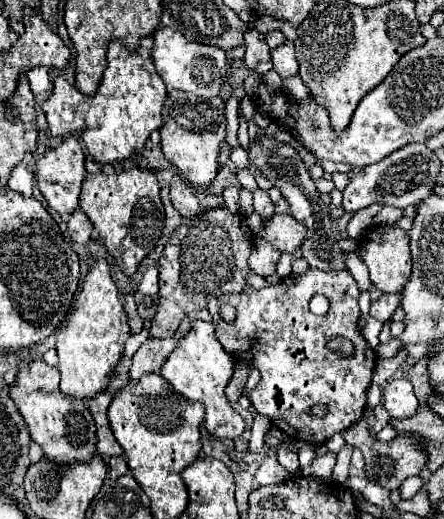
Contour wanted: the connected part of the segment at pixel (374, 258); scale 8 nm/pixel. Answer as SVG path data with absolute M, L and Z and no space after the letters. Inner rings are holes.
M373 226L361 238L359 244L359 260L369 268L369 278L381 292L401 292L403 284L407 284L411 276L411 254L407 232L397 226Z

